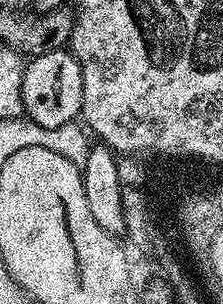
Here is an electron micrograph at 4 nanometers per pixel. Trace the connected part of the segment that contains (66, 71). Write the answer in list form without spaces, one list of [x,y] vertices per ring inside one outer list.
[[[71,49],[45,50],[25,65],[22,76],[22,102],[27,119],[42,128],[60,128],[81,117],[82,68],[80,61],[72,55]]]

